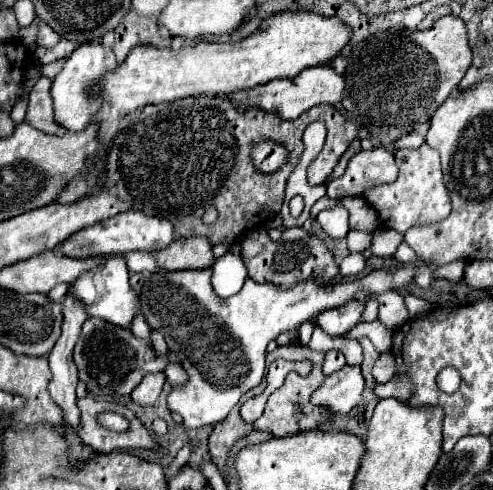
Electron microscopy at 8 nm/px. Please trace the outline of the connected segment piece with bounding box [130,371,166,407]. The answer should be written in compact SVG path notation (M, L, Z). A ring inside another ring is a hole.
M160 371L160 373L148 373L142 381L140 381L140 385L132 391L132 401L134 403L138 403L138 405L142 405L142 407L150 407L150 405L154 405L156 403L156 399L158 399L158 395L160 395L160 391L162 391L162 385L164 385L164 373Z

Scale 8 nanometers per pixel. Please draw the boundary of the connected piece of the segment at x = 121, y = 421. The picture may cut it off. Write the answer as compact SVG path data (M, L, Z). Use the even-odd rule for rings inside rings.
M102 413L98 421L108 429L128 429L128 421L116 413Z

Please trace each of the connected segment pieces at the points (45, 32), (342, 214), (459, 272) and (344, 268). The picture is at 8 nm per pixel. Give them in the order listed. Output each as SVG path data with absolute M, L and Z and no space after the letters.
M42 25L40 27L40 33L38 33L38 45L40 47L52 49L52 47L58 45L58 41L60 41L60 37L52 29L48 29L48 25Z
M334 207L330 211L322 211L316 217L316 221L334 239L346 237L346 233L348 233L348 211L344 207Z
M454 261L454 263L448 263L448 265L442 265L436 269L434 277L444 277L448 281L460 281L460 277L464 275L464 265L466 261Z
M350 253L342 263L340 263L340 275L342 277L352 277L358 275L366 269L366 257L362 253Z

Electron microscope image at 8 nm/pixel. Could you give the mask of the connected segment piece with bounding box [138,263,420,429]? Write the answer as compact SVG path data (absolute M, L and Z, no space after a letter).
M400 263L396 269L374 269L368 275L364 275L362 279L354 279L354 281L328 281L328 283L320 283L318 279L308 279L308 281L298 281L294 287L278 287L274 283L256 283L250 277L246 277L242 289L228 297L228 299L220 299L210 283L212 277L212 269L196 269L196 271L164 271L160 269L160 273L152 273L144 285L142 291L138 295L140 299L140 311L146 319L146 323L150 325L152 331L162 333L170 351L174 355L178 355L182 369L188 375L188 381L184 385L172 387L170 395L168 395L168 409L172 413L182 415L184 419L184 427L186 429L198 429L204 425L216 425L220 421L226 419L226 415L230 413L230 409L238 403L238 399L248 393L250 389L254 389L256 385L260 385L262 377L264 377L264 355L266 355L266 345L276 339L280 333L298 329L302 323L306 321L314 321L316 315L320 315L322 311L328 309L338 309L342 305L346 305L348 301L356 299L358 293L372 293L372 295L382 295L386 291L394 291L400 295L408 293L408 287L414 283L416 273L420 271L420 267L416 263Z

